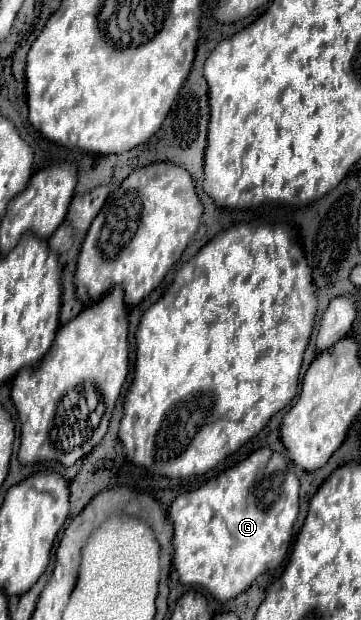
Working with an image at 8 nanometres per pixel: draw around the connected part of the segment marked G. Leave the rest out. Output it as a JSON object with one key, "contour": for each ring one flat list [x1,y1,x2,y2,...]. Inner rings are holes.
{"contour":[[267,447,257,449,245,461,231,467,219,479,209,481,195,491,181,493,169,509,169,519,175,529,173,567,179,573,181,583,201,585,217,601,229,601,237,597,261,573,275,569,277,565,283,563,291,543,297,513,299,513,299,479,293,473,293,469,289,469,287,461]]}

